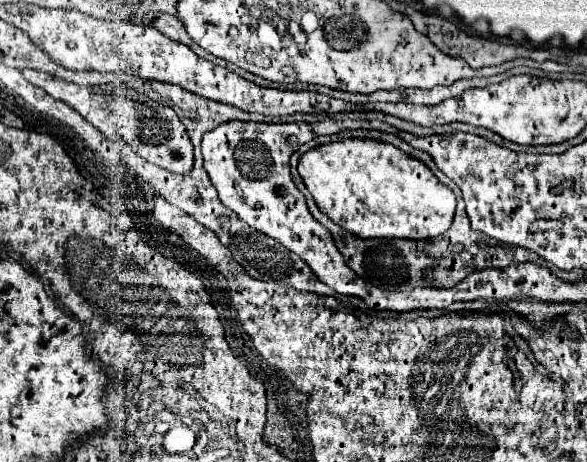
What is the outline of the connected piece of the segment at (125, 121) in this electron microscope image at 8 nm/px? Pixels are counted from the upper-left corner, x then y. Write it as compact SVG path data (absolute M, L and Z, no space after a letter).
M22 69L22 75L32 85L44 89L48 95L76 109L88 123L92 123L110 141L124 139L146 161L170 173L188 173L192 169L194 165L192 141L188 139L184 123L178 119L178 115L172 109L148 99L136 89L116 87L110 83L108 85L76 85L76 83L68 83L64 79L52 77L36 69Z

